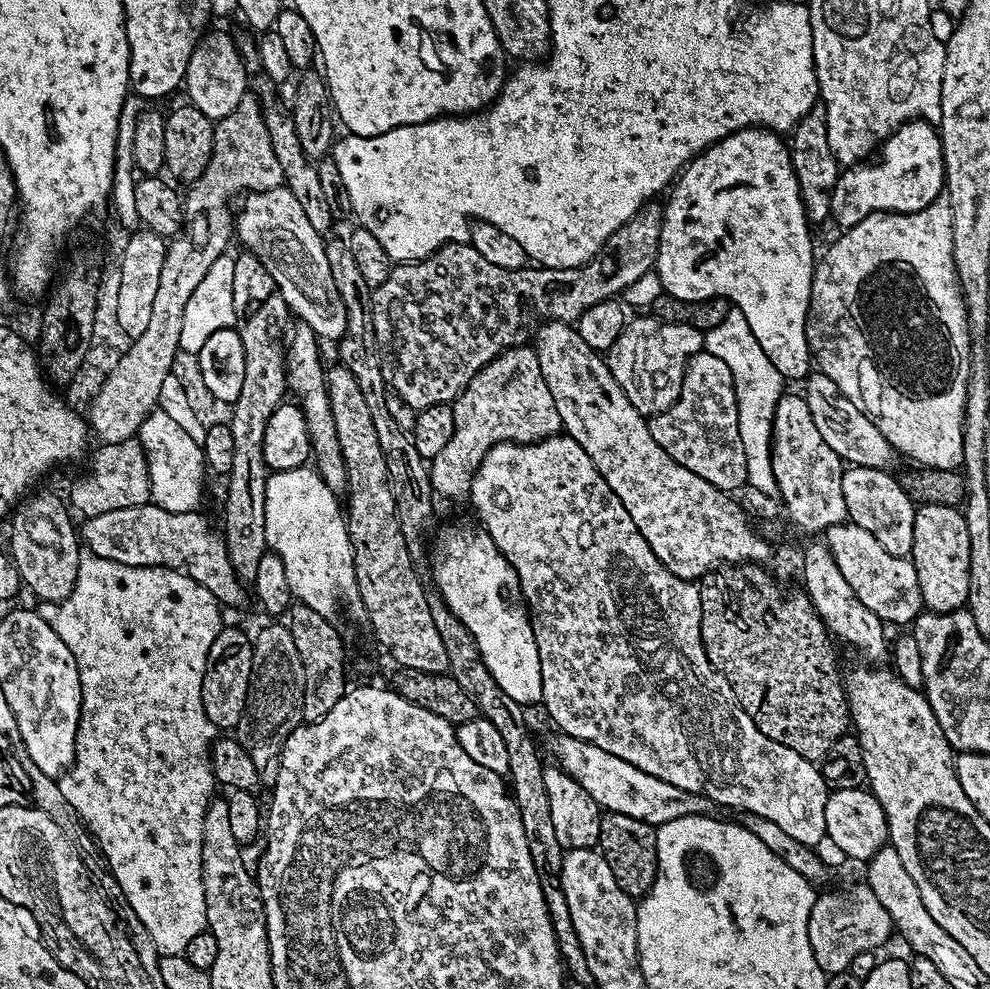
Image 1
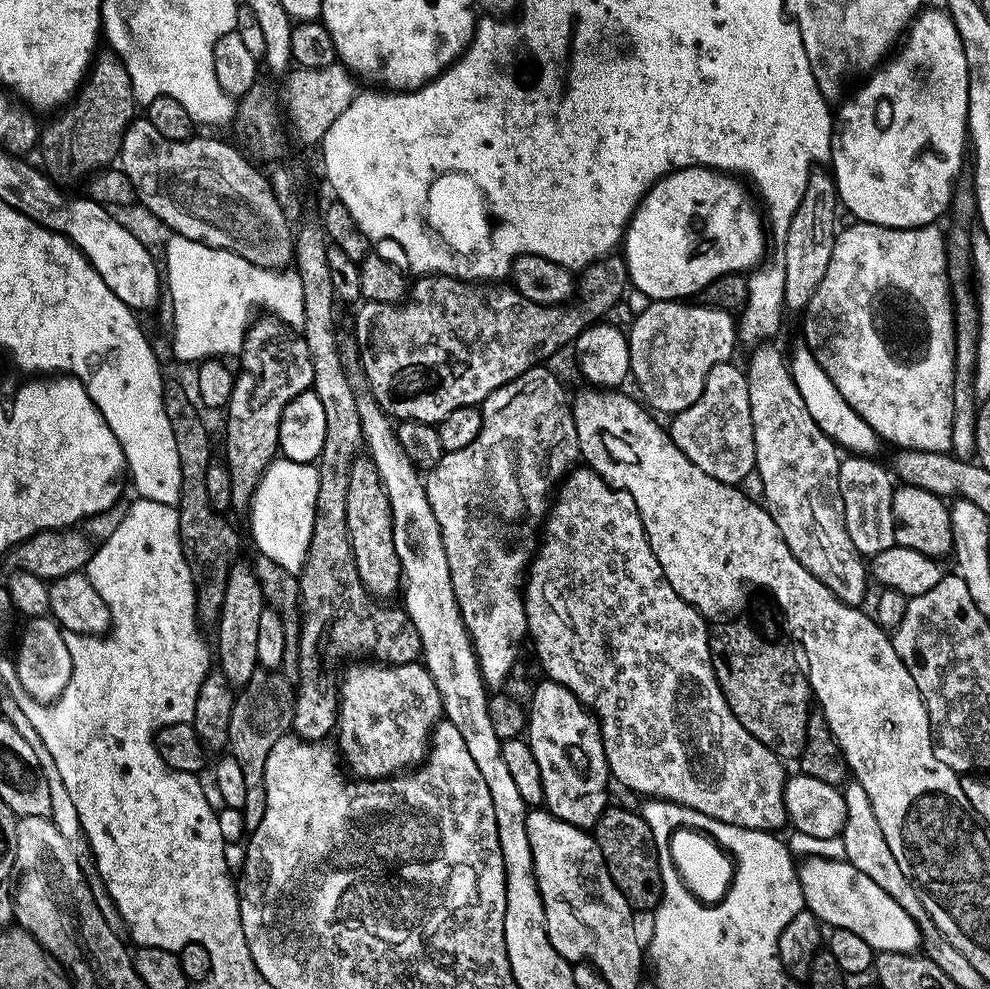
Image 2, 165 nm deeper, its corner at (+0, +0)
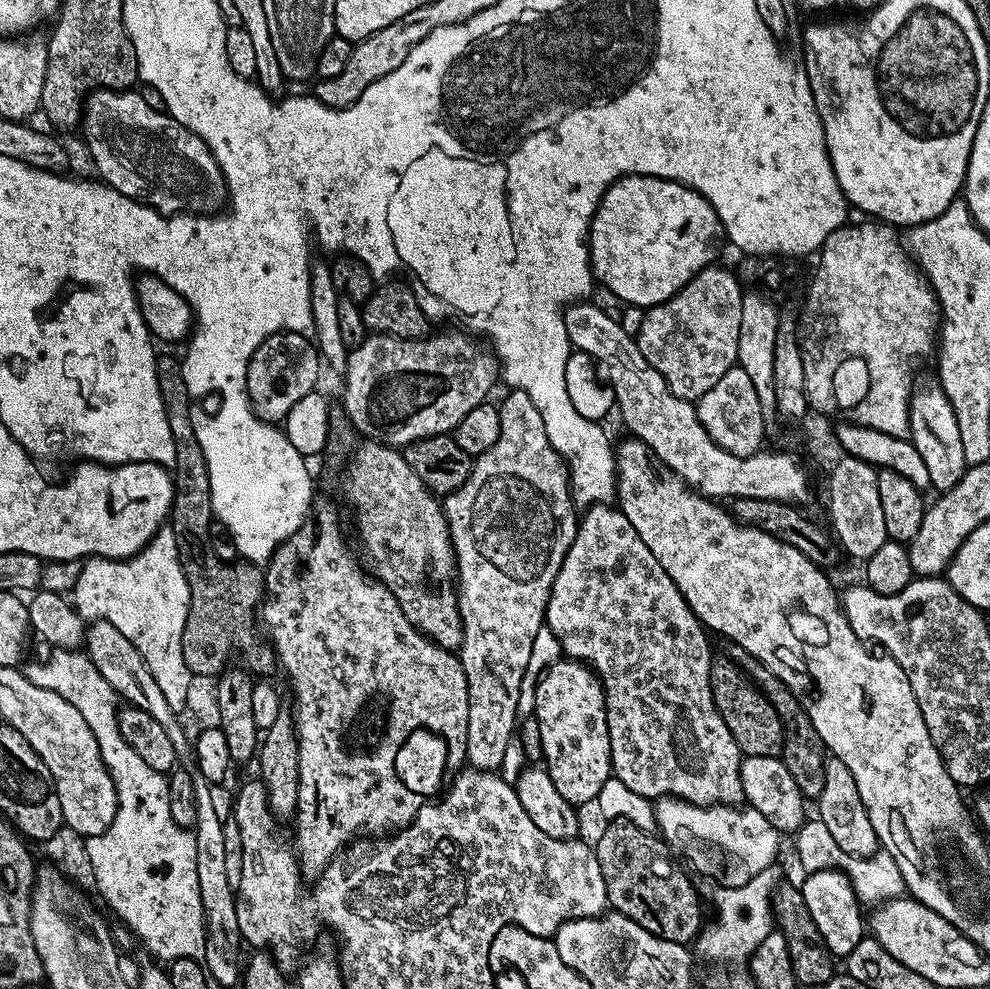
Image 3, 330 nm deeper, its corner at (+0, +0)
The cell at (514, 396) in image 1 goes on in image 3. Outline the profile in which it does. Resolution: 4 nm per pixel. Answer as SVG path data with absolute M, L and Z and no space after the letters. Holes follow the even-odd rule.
M515 390L507 393L504 401L499 401L500 417L502 418L502 434L498 434L498 442L486 450L486 454L475 457L472 473L464 485L456 492L443 497L444 516L448 519L448 529L452 535L452 548L456 551L455 575L460 575L460 592L458 588L458 603L462 618L462 646L458 649L460 664L464 668L468 682L468 729L466 730L466 760L471 767L479 772L495 773L506 758L506 750L514 743L514 733L518 728L518 713L520 710L520 691L522 678L526 674L526 666L530 662L530 650L534 646L534 638L540 628L545 627L548 599L552 593L554 580L570 546L576 537L578 527L577 505L572 498L572 490L568 483L568 465L554 450L550 438L546 434L546 426L542 422L542 414L538 414L538 406L524 392Z

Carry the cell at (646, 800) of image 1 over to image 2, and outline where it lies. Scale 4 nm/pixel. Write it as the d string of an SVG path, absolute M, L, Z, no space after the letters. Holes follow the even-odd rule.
M810 856L799 861L798 871L805 909L813 912L821 925L829 929L841 928L850 930L850 934L858 934L858 938L862 938L862 942L866 942L866 946L870 946L873 953L915 953L921 947L920 927L916 925L914 918L910 918L910 914L906 914L906 910L902 910L902 906L898 906L898 902L894 902L894 898L890 898L890 894L886 894L886 890L882 890L878 882L873 882L866 874L862 874L862 870L858 870L847 860Z

